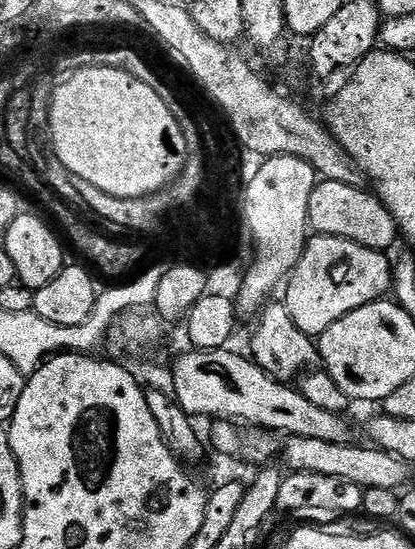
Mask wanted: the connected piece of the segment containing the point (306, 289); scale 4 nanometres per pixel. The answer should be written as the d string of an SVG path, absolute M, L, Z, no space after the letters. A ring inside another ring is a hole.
M315 234L307 242L300 261L285 284L284 304L292 321L304 334L317 337L340 317L369 303L379 302L392 287L392 263L380 251L373 251L356 241L331 235ZM290 283L290 284L289 284Z

